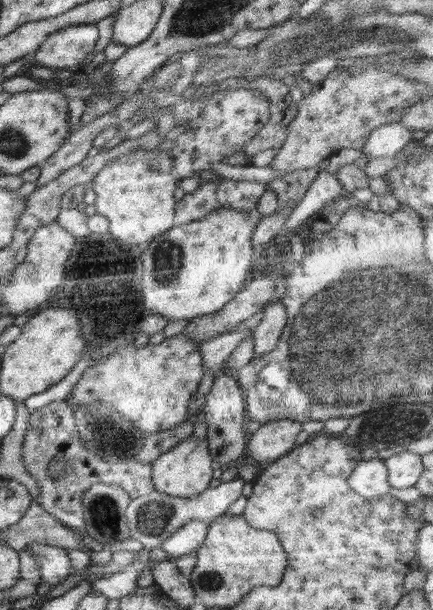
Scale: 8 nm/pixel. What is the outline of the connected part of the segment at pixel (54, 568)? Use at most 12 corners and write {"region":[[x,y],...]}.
{"region":[[31,543],[41,583],[53,589],[69,577],[67,549]]}

